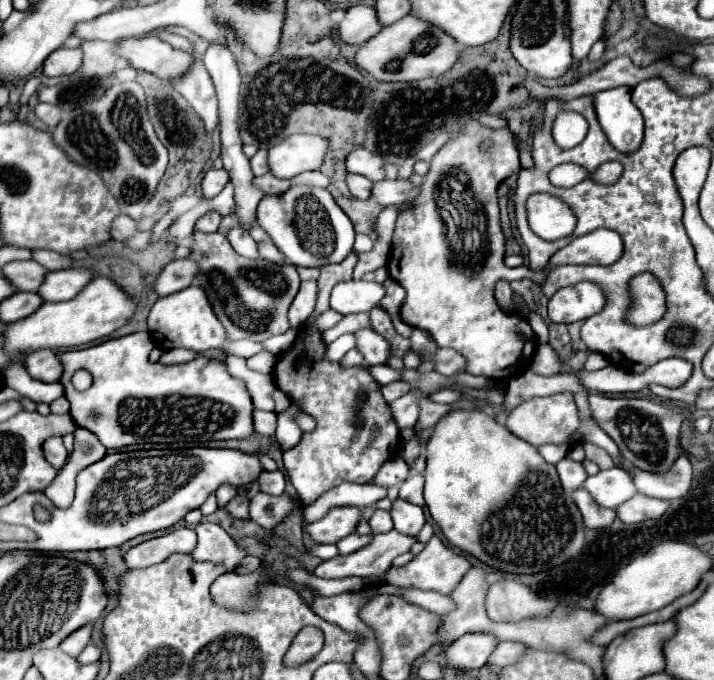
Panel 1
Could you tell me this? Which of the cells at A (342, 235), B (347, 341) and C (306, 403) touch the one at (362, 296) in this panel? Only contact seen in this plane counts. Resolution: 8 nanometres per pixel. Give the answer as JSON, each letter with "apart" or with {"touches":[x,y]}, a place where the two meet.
{"A":"apart","B":"apart","C":{"touches":[333,288]}}

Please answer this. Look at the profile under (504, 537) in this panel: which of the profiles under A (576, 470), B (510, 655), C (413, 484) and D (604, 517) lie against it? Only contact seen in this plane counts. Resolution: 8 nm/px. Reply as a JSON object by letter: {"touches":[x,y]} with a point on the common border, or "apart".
{"A":{"touches":[559,480]},"B":"apart","C":{"touches":[423,489]},"D":{"touches":[578,510]}}

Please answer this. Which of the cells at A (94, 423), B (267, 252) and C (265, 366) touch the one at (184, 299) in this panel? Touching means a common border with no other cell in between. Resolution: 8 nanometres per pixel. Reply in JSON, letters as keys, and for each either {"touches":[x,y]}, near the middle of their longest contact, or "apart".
{"A":{"touches":[151,338]},"B":"apart","C":{"touches":[254,355]}}

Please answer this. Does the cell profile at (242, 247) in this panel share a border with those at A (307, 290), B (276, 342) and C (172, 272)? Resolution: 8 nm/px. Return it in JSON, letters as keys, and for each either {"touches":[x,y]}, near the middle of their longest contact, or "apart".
{"A":"apart","B":"apart","C":"apart"}

